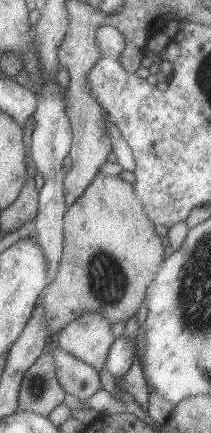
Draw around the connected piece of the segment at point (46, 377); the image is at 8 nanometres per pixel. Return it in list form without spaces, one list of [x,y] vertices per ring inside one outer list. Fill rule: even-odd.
[[[55,352],[44,353],[26,373],[20,411],[34,410],[49,417],[64,398],[66,392],[57,377]]]

